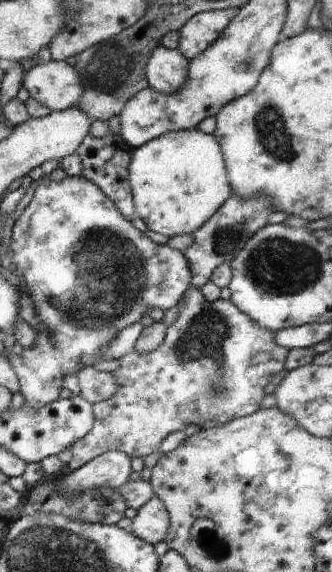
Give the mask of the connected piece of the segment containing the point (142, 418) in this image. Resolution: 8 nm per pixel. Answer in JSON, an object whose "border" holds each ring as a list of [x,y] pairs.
{"border":[[[191,286],[184,294],[184,300],[178,304],[178,317],[175,322],[167,328],[167,335],[164,339],[164,344],[160,345],[158,350],[150,352],[150,354],[138,354],[138,352],[132,351],[131,353],[121,357],[121,367],[112,371],[112,374],[116,376],[116,380],[120,382],[120,392],[116,392],[116,396],[109,397],[108,400],[94,404],[94,412],[96,417],[96,424],[92,428],[92,432],[86,438],[75,444],[71,448],[72,458],[67,464],[68,470],[74,471],[82,468],[85,464],[88,464],[91,460],[94,460],[97,456],[103,455],[108,451],[122,451],[128,454],[130,458],[144,458],[150,456],[154,452],[160,453],[160,446],[162,442],[168,438],[168,434],[176,432],[177,430],[184,430],[189,424],[194,424],[200,428],[200,430],[208,430],[213,423],[217,423],[220,426],[232,422],[237,418],[244,418],[245,416],[254,414],[262,409],[262,400],[264,400],[264,388],[270,384],[272,376],[282,372],[285,369],[287,358],[290,350],[288,348],[282,348],[280,344],[276,344],[276,333],[267,328],[262,328],[258,322],[251,319],[248,313],[245,313],[243,309],[238,308],[231,299],[220,299],[216,302],[208,302],[204,298],[203,292],[199,288]]]}

